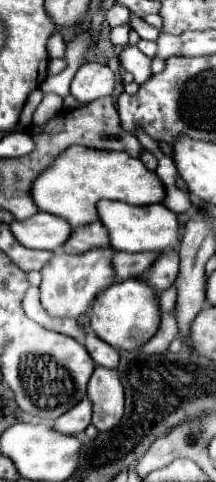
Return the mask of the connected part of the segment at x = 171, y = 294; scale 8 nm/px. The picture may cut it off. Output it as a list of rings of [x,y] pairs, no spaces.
[[[170,286],[168,290],[164,290],[158,300],[160,300],[160,312],[162,312],[162,314],[170,312],[170,310],[174,308],[174,300],[176,300],[176,290],[174,290],[174,286]]]

